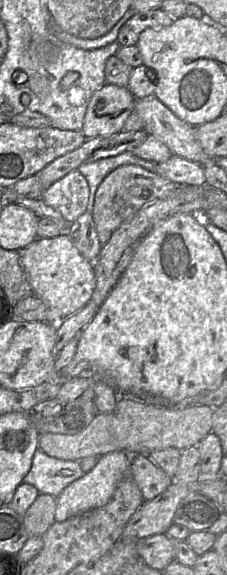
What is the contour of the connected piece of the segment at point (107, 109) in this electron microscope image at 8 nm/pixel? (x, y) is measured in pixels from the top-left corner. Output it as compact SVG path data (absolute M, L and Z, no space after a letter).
M104 84L89 101L81 132L88 139L122 131L135 100L127 87Z

